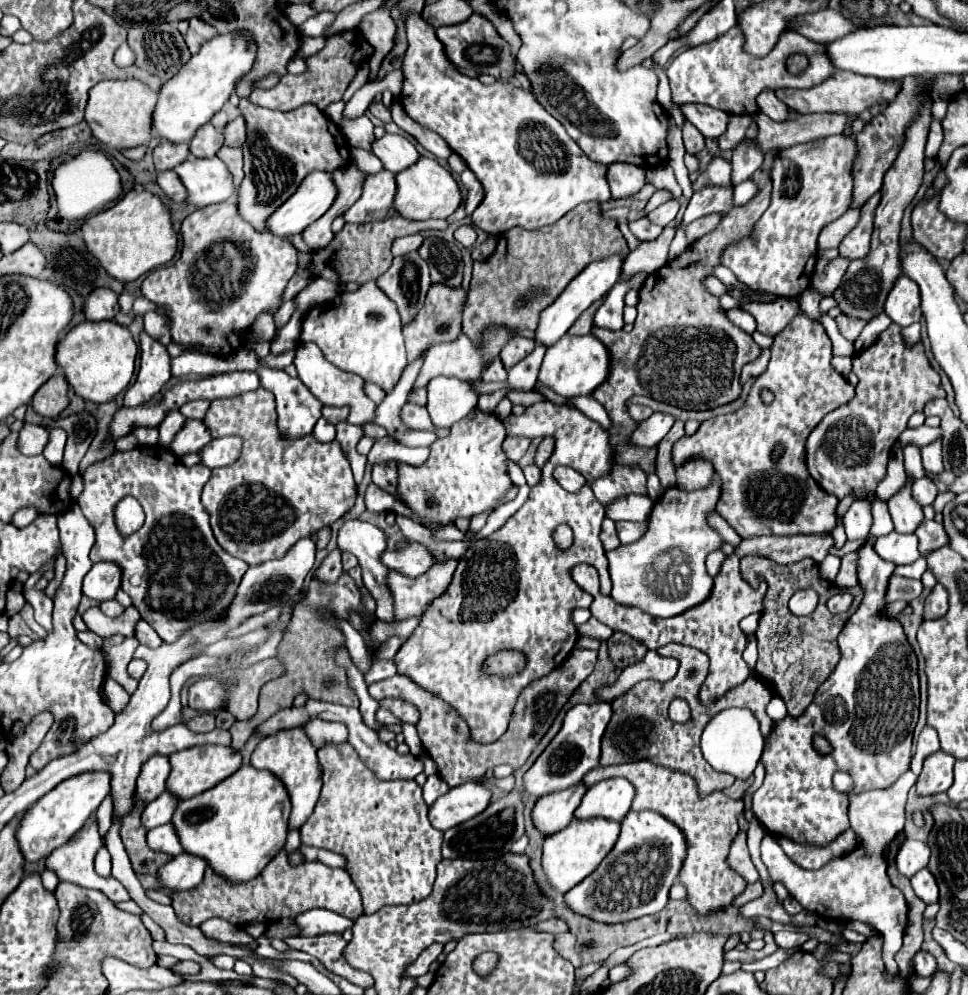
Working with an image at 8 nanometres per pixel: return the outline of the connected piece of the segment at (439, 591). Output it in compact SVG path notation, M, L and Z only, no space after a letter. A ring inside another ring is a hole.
M449 560L443 566L433 564L433 568L423 578L405 578L399 572L391 570L389 574L389 586L395 598L395 616L399 620L405 620L409 616L421 616L427 606L443 596L447 592L447 586L451 584L455 566L459 560Z

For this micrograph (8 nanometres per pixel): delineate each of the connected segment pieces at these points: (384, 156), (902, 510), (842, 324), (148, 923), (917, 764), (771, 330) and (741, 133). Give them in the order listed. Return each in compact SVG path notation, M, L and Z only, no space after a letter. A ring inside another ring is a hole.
M385 134L383 138L375 140L373 154L383 162L385 170L393 174L409 168L421 158L417 148L401 134Z
M907 480L905 486L887 502L897 532L915 532L919 528L919 522L925 520L921 504L917 504L911 496L911 486L913 480Z
M845 314L837 316L837 326L839 332L847 338L847 340L857 340L857 336L861 334L861 330L865 328L867 322L859 322L859 318L847 318Z
M141 914L141 922L143 922L143 926L149 930L149 934L151 934L153 940L159 940L159 942L165 940L165 932L163 932L163 928L157 926L147 914Z
M925 726L919 734L919 740L917 740L917 750L911 758L911 772L913 774L919 774L921 772L921 766L923 766L923 760L933 754L935 750L939 750L939 738L935 734L935 730L931 726Z
M778 297L771 304L749 302L742 309L749 312L757 320L756 329L759 332L775 336L799 312L799 302L797 302L797 298Z
M741 114L741 116L731 116L729 122L729 130L719 138L719 150L733 150L743 138L745 138L745 130L747 126L753 122L751 116Z

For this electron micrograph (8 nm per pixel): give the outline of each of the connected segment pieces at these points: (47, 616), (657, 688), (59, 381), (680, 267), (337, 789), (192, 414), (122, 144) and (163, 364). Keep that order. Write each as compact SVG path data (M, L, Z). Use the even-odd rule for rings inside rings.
M41 578L36 585L25 591L24 598L34 609L34 617L45 630L52 632L52 612L53 600L40 590L44 590L48 584L48 580Z
M667 644L657 650L657 654L673 656L679 658L679 672L671 682L639 682L627 694L621 694L615 698L613 704L613 716L611 722L603 734L601 742L601 764L623 764L623 762L633 762L633 760L651 760L681 772L691 774L697 780L699 792L701 794L711 794L717 790L725 790L735 782L735 776L731 774L721 774L711 768L711 764L703 758L701 748L699 748L699 738L705 728L705 724L721 710L725 708L749 708L753 714L757 714L757 720L761 724L763 736L769 734L773 720L767 716L765 706L771 700L771 690L767 690L765 684L759 682L759 678L750 677L743 684L725 692L721 700L715 700L711 706L703 706L701 700L697 700L697 692L703 684L703 678L707 678L707 654L699 652L697 648L687 648L681 644ZM673 698L683 698L691 706L691 720L685 724L677 724L667 716L669 702Z
M55 374L55 378L51 378L51 382L45 382L43 390L39 390L39 394L35 394L31 406L41 416L57 418L69 406L67 392L69 392L69 384L67 384L65 376Z
M773 150L765 156L765 162L761 166L761 170L757 170L753 174L753 182L759 186L759 194L747 204L747 206L735 206L727 216L721 218L719 228L715 228L713 232L709 232L707 236L703 236L701 240L689 244L689 248L679 254L675 260L667 262L663 268L659 268L657 272L649 274L639 290L639 303L636 306L637 317L633 330L627 332L611 332L611 330L601 330L601 328L593 328L593 334L597 338L601 338L601 342L609 348L611 352L611 374L609 380L599 386L599 390L593 392L593 396L605 406L609 418L613 420L613 426L609 429L610 446L615 450L615 456L619 456L621 464L633 466L639 464L639 468L643 468L647 474L651 474L655 470L655 456L657 456L657 448L633 446L629 442L629 438L637 428L636 423L630 415L627 414L627 400L635 394L639 396L651 396L653 400L683 408L683 410L711 410L723 404L731 404L739 398L741 394L741 386L739 386L739 374L741 368L747 362L753 362L759 354L761 348L755 344L755 340L751 338L751 334L743 332L741 328L737 328L725 314L725 310L719 304L719 298L709 294L703 288L703 280L707 276L713 276L713 268L721 264L721 254L727 246L741 242L743 238L747 238L755 226L755 222L763 216L763 212L769 206L771 200L771 180L769 180L769 170L773 164L773 158L777 156L779 150Z
M349 742L321 746L319 762L323 768L323 790L313 814L301 826L301 842L345 856L345 870L351 874L363 896L365 914L373 914L387 904L413 904L427 898L433 890L435 866L443 858L443 832L435 830L427 818L429 806L423 802L421 786L415 780L379 780L367 766L363 766Z
M197 400L197 402L187 402L183 408L181 408L181 414L187 416L187 418L195 418L195 420L203 420L205 414L207 414L207 406L211 402L207 400Z
M105 80L93 86L85 108L85 120L93 136L111 148L135 148L151 140L151 114L159 94L141 80Z
M141 332L141 370L137 382L127 390L123 406L141 406L149 402L171 378L167 350L151 336Z

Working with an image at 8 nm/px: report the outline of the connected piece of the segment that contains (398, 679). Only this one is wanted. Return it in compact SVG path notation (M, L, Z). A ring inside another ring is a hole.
M579 648L579 650L571 652L571 656L563 662L563 666L559 666L551 674L531 682L519 696L519 702L515 706L515 712L513 712L507 732L501 736L501 740L495 740L491 744L475 742L467 730L467 724L463 722L463 718L459 716L459 712L455 708L449 706L447 702L443 702L439 696L431 694L429 690L423 690L421 686L410 678L405 678L404 675L396 674L375 682L368 686L368 692L376 701L384 698L401 698L401 700L407 700L419 708L421 720L417 724L417 732L419 732L419 738L425 746L425 752L437 762L441 778L451 788L455 788L459 784L483 780L485 772L495 768L497 764L509 764L513 768L523 766L527 762L527 758L531 756L531 752L535 750L535 746L541 742L541 738L551 728L555 716L561 712L565 702L571 698L571 692L575 692L579 688L579 684L593 672L595 662L597 662L597 650Z

